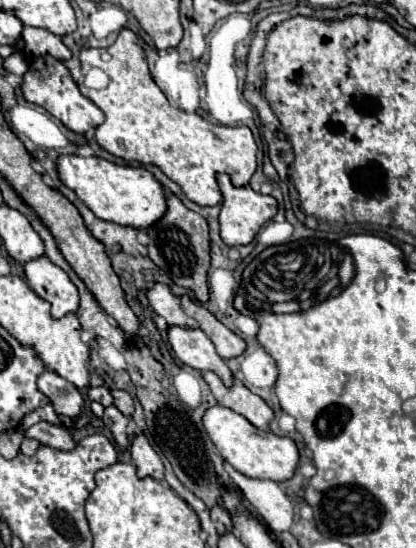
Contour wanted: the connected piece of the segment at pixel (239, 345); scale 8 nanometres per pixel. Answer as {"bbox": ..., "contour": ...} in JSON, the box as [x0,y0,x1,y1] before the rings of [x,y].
{"bbox":[180,296,246,360],"contour":[[[182,296],[180,300],[182,300],[184,312],[188,316],[192,316],[198,322],[200,330],[212,340],[212,344],[216,346],[216,352],[218,352],[220,358],[230,360],[230,358],[236,358],[236,356],[240,356],[244,352],[246,342],[238,334],[228,330],[220,320],[216,320],[210,310],[196,304],[190,296]]]}

